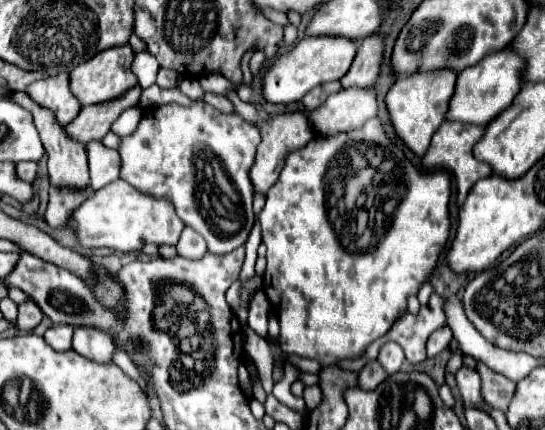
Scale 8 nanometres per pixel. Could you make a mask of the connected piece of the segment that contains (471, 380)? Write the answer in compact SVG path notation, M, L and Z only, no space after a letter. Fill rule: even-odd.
M463 366L455 374L457 385L460 386L460 394L466 408L472 408L474 404L482 404L486 410L490 410L488 404L484 404L480 396L480 376L475 369Z

